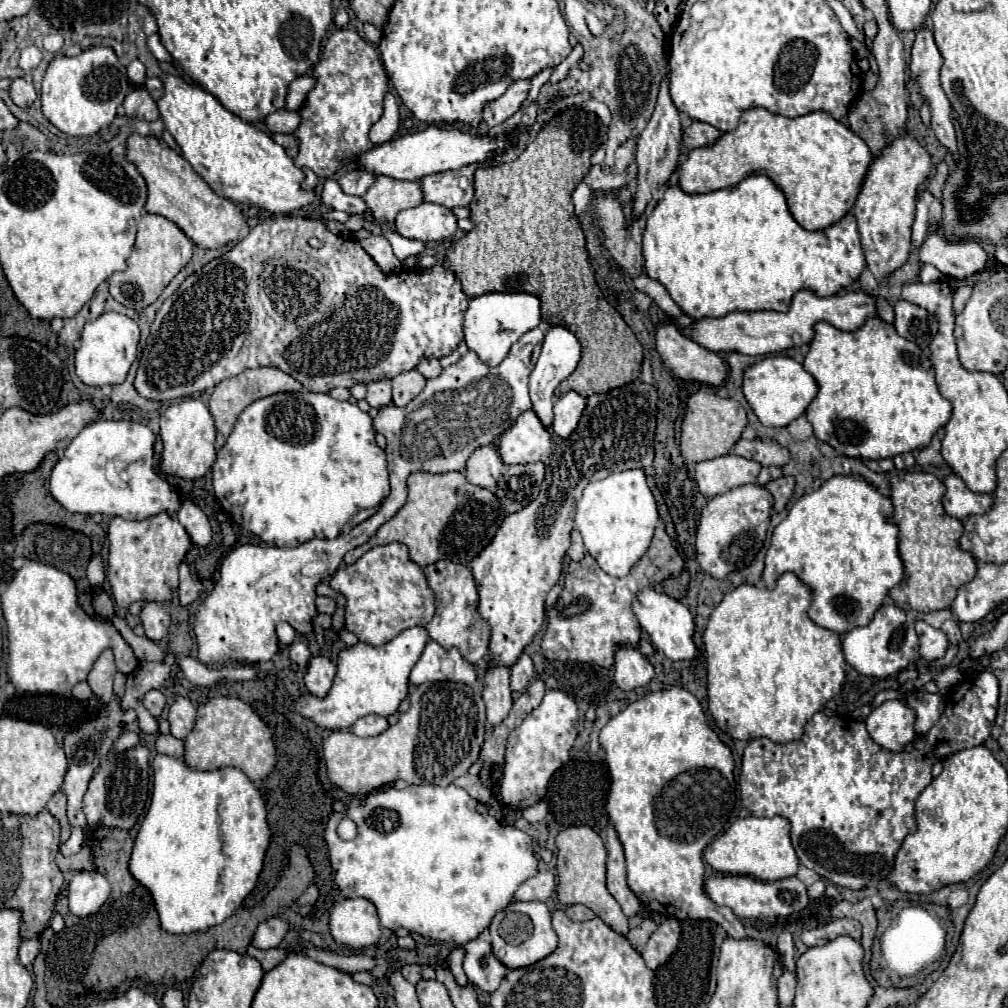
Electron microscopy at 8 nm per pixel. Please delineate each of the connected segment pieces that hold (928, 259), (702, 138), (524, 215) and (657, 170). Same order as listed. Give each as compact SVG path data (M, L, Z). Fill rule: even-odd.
M930 234L924 240L920 248L920 260L924 264L936 266L942 274L952 278L966 278L988 266L988 254L974 240L948 244L938 234Z
M692 122L686 130L684 130L684 146L688 150L694 148L702 148L702 146L712 146L718 138L720 138L720 130L716 130L710 124L704 122Z
M566 110L558 114L538 132L538 136L514 158L506 160L498 166L482 166L474 172L474 200L470 204L474 230L470 230L464 238L460 238L446 254L450 262L450 270L456 272L462 282L462 290L466 296L474 298L486 292L532 292L540 294L542 300L542 318L552 322L560 322L570 330L576 330L580 336L580 344L584 346L584 354L580 366L570 374L562 384L560 392L576 390L582 396L590 396L594 392L608 392L616 386L624 386L634 382L640 376L642 368L642 344L636 340L630 326L624 322L620 312L608 304L602 296L594 268L590 264L590 256L586 250L586 238L578 218L574 216L572 192L576 184L588 174L588 158L594 152L594 138L598 136L600 122L594 112L586 110ZM582 150L586 150L586 162L582 160Z
M668 78L662 80L662 88L658 94L658 102L654 108L654 114L648 122L648 126L642 130L640 138L638 138L638 148L636 148L636 162L638 162L638 188L634 194L634 202L632 202L632 218L638 218L646 204L652 200L652 192L660 186L664 186L672 172L678 166L678 154L680 154L680 144L682 144L682 126L680 126L680 118L678 118L678 110L670 100L670 92L668 92Z

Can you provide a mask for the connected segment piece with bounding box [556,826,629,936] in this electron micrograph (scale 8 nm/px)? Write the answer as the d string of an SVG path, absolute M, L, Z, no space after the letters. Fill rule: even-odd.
M570 826L556 836L558 846L558 900L566 906L584 904L594 910L612 930L626 935L629 932L628 918L620 904L606 888L606 846L602 838L588 826Z

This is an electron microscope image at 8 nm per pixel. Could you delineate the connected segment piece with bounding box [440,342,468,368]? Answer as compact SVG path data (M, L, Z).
M462 342L462 344L460 344L460 346L458 346L458 348L456 348L456 350L450 354L450 356L442 358L442 360L440 360L440 364L442 364L444 368L446 368L446 366L452 366L452 364L456 364L456 362L458 362L458 360L460 360L460 358L466 354L466 352L468 352L468 346Z

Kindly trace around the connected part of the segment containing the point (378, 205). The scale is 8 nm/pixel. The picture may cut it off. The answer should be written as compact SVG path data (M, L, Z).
M378 176L364 194L364 200L378 224L394 224L400 210L414 208L424 202L420 180L396 180Z

